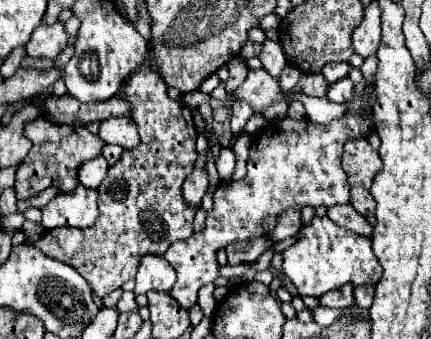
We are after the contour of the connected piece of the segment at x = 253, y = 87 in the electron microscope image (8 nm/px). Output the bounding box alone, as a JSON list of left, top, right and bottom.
[234,69,284,113]

